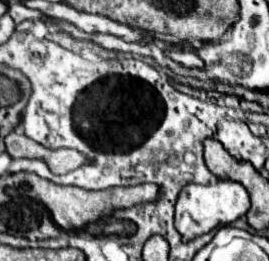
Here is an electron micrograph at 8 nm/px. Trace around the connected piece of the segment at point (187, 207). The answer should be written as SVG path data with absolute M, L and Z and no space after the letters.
M217 180L213 184L187 184L177 200L175 206L175 228L181 234L183 242L189 242L201 234L211 232L217 226L229 226L249 210L249 196L247 190L239 182L231 180Z

